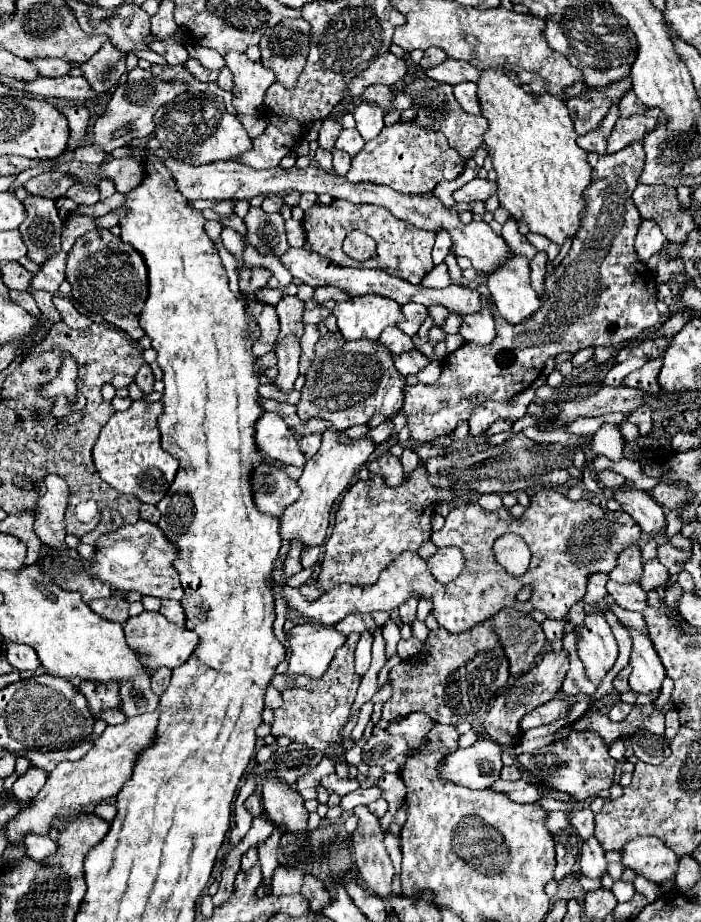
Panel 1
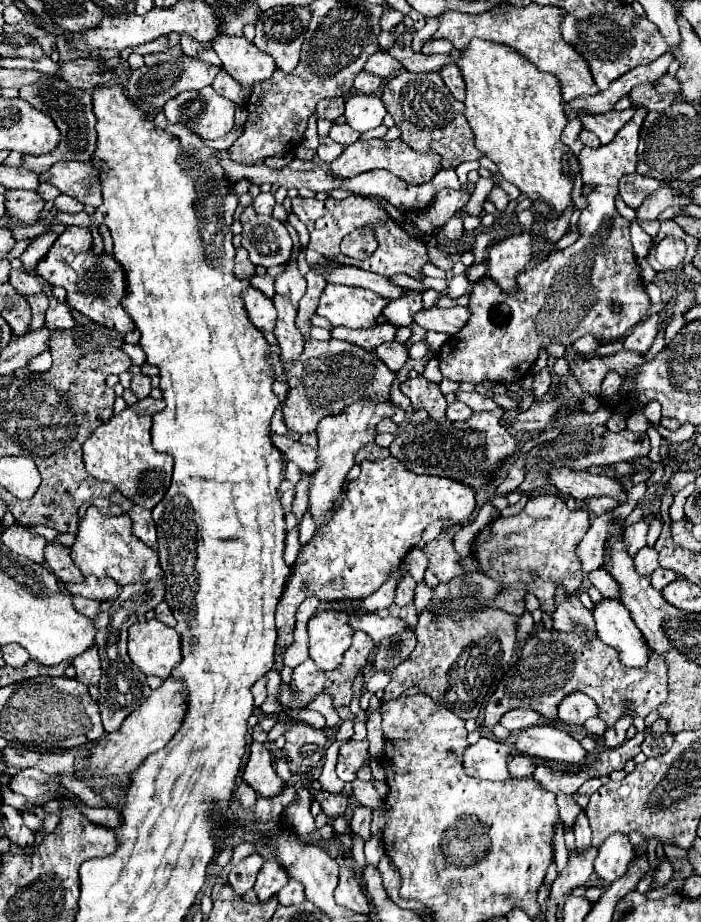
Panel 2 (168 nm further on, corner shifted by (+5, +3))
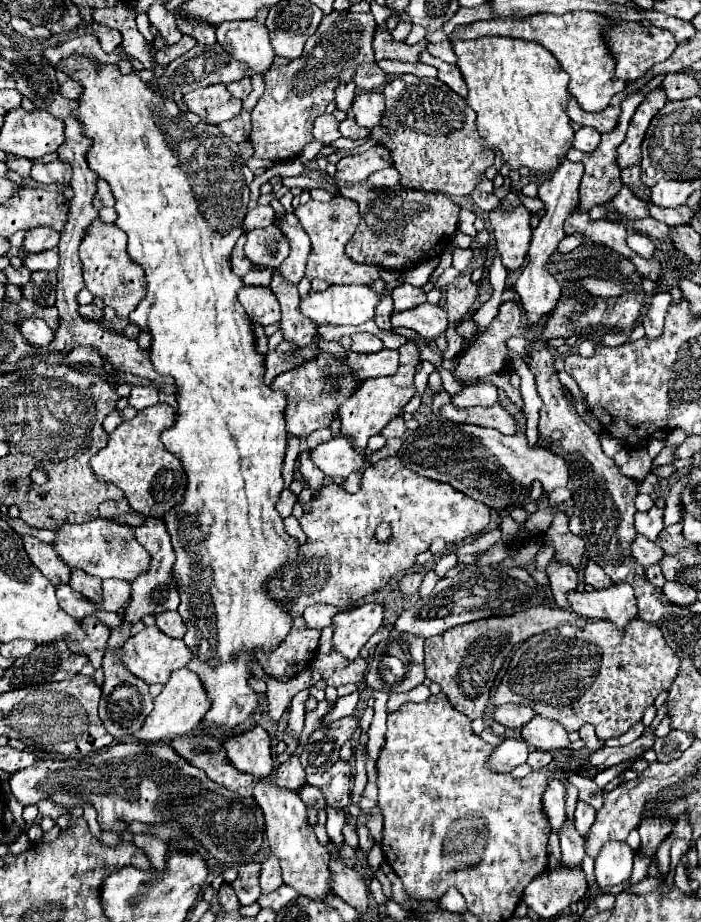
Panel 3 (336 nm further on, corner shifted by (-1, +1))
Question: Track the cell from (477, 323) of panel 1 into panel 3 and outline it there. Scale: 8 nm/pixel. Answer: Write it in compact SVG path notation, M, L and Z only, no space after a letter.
M427 302L405 312L393 312L391 322L393 328L409 328L425 340L435 340L439 334L443 334L449 324L443 308L431 306Z

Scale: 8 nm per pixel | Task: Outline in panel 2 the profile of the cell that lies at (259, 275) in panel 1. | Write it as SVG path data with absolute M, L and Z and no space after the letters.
M239 248L237 256L235 256L235 274L239 278L247 278L247 280L255 274L255 266L247 258L247 250L243 250L243 248Z

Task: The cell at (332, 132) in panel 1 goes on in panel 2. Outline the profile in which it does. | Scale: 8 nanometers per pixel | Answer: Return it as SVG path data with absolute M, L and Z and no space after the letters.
M325 98L317 104L317 118L319 120L329 120L335 122L339 116L343 116L345 112L345 98Z

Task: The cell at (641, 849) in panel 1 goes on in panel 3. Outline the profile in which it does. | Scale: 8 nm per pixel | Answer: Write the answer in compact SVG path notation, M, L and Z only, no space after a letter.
M625 842L605 844L605 848L601 848L599 856L595 858L597 884L601 888L621 884L631 876L631 868L633 868L633 850Z

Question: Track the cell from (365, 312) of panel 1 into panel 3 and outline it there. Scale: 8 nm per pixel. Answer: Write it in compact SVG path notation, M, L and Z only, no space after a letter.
M329 286L323 292L309 292L299 310L311 318L315 324L335 324L335 326L359 326L373 320L375 304L379 294L371 286Z

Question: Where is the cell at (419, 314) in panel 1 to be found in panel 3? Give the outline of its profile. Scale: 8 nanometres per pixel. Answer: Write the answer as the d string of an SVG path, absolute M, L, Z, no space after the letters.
M401 284L393 290L393 302L395 302L395 310L403 312L409 308L415 308L417 304L423 304L425 292L423 292L423 288L417 288L411 284Z

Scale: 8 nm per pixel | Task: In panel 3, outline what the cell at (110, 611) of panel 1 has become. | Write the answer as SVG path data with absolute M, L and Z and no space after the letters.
M61 584L57 586L57 600L59 600L59 606L73 618L81 620L85 616L89 616L89 612L95 612L93 604L83 598L79 592L75 592L69 584Z

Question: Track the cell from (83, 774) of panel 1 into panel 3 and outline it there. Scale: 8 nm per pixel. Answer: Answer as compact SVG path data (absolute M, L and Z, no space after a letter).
M179 668L171 674L169 682L163 686L161 694L155 698L155 708L147 716L143 728L139 732L135 732L133 736L139 740L145 740L145 742L157 742L157 740L169 742L169 740L173 740L173 736L183 736L183 734L189 734L191 730L195 730L201 724L201 720L209 708L211 708L211 702L207 698L207 692L205 692L199 676L195 672L191 672L189 668Z

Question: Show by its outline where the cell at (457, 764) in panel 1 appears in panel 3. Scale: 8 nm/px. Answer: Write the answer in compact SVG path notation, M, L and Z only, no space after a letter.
M507 738L505 742L501 742L495 752L493 758L489 758L489 768L493 772L501 772L507 774L511 772L515 766L525 764L529 756L529 748L523 740L515 740L515 738Z

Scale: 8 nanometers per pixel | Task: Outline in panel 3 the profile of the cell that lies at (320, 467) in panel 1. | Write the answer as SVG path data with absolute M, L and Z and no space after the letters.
M407 340L401 348L399 348L399 372L393 376L385 376L385 378L377 378L377 380L361 380L359 388L343 402L341 406L341 436L351 440L357 452L363 452L367 446L367 440L375 434L381 432L381 428L393 420L395 416L401 414L403 406L417 394L415 388L415 374L417 374L417 364L421 362L419 356L419 348L415 342Z

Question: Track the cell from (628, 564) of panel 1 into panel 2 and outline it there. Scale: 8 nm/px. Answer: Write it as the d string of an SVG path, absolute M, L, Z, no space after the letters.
M639 520L637 524L631 524L623 532L623 544L627 546L627 554L633 556L645 546L645 534L649 530L649 524L645 520Z

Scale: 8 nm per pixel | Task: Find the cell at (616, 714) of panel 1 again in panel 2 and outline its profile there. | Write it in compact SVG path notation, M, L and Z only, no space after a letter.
M623 714L613 726L609 726L609 728L605 730L605 734L603 734L605 746L607 746L607 748L615 748L615 746L623 744L623 742L625 742L625 732L627 732L627 728L629 728L631 724L633 724L633 722L631 722L631 716L629 716L629 714Z

